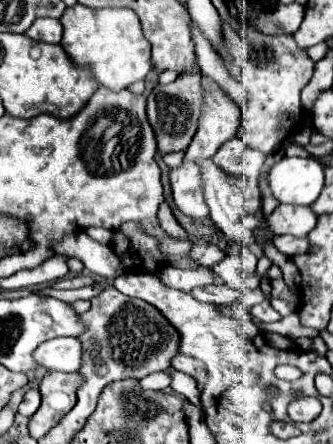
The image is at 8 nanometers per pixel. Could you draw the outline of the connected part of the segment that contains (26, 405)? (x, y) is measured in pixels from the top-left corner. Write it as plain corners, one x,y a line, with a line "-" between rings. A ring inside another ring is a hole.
30,389
24,395
24,399
22,399
20,407
18,407
18,413
26,415
26,417
32,417
38,411
38,407
40,407
40,393
38,393
38,389

